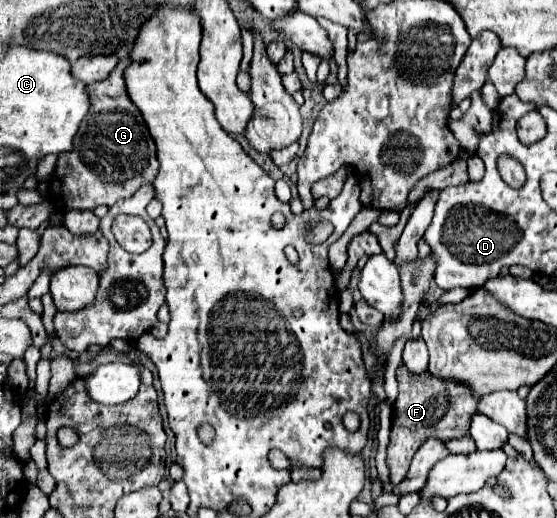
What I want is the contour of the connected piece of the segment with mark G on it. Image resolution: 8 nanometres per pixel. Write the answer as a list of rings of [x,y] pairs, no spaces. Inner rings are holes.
[[[123,58],[115,70],[101,82],[89,84],[87,94],[91,108],[73,140],[73,150],[59,154],[51,202],[59,212],[95,210],[97,206],[113,206],[121,198],[131,198],[143,184],[151,184],[159,170],[157,148],[125,88],[125,70],[131,58]]]

